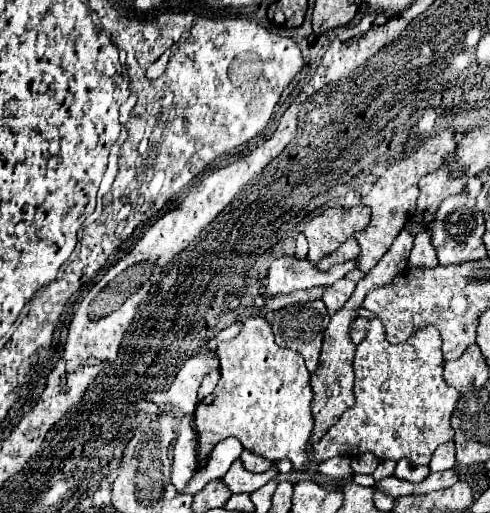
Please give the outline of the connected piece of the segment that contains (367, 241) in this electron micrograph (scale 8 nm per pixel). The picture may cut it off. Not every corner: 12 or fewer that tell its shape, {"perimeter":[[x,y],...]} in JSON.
{"perimeter":[[440,129],[386,165],[356,267],[368,273],[416,209],[420,177],[440,169],[464,133]]}

